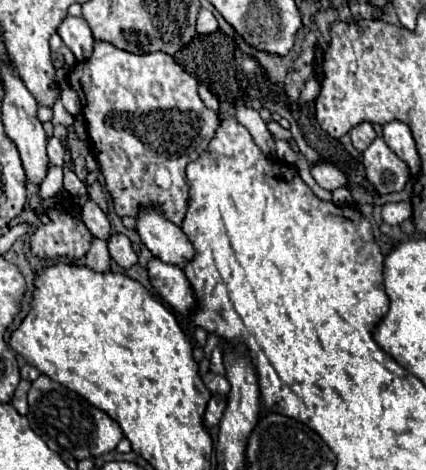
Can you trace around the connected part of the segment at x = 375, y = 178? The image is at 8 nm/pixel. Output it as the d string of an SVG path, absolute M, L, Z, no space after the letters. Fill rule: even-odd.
M376 138L362 154L366 178L378 190L378 194L400 192L410 176L404 160L400 160L382 138Z

